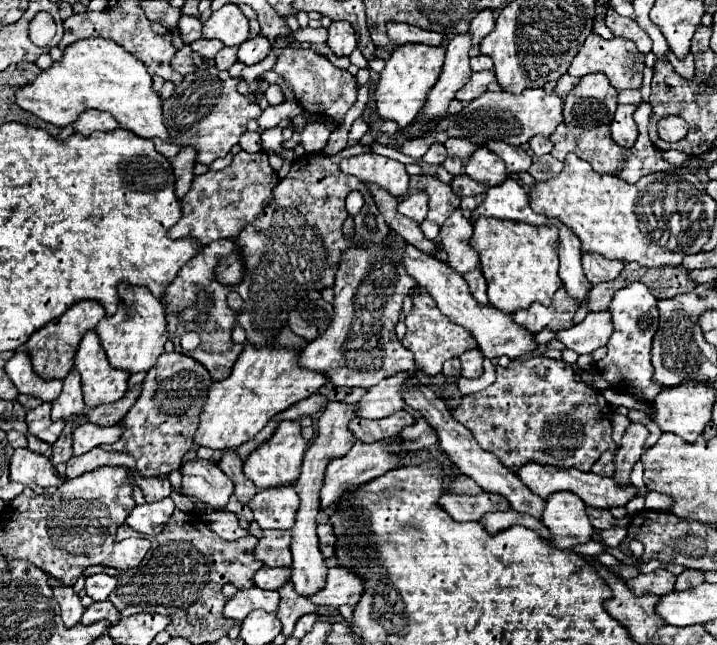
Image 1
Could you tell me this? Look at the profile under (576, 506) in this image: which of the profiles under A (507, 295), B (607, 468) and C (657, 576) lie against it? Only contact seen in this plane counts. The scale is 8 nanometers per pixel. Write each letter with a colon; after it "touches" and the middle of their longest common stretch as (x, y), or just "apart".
A: apart
B: apart
C: apart

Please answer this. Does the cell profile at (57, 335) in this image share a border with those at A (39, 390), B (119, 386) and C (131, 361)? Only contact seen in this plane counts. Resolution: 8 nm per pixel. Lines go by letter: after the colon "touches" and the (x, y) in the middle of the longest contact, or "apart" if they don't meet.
A: touches (35, 371)
B: touches (79, 345)
C: touches (98, 322)

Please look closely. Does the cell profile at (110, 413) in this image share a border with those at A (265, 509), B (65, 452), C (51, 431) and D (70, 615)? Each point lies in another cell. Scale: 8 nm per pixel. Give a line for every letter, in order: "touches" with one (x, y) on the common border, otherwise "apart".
A: apart
B: apart
C: apart
D: apart

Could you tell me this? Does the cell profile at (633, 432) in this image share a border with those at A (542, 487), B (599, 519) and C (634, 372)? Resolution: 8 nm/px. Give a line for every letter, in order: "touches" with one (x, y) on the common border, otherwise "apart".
A: touches (620, 482)
B: apart
C: apart

